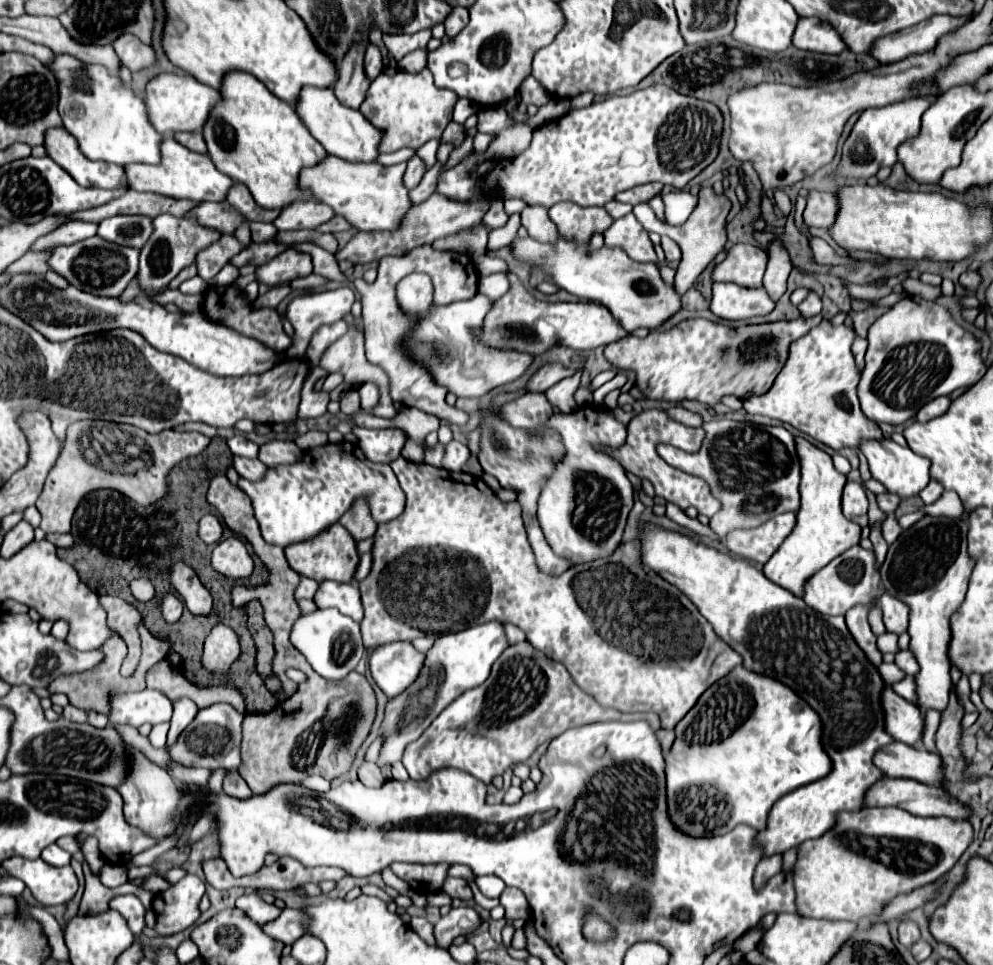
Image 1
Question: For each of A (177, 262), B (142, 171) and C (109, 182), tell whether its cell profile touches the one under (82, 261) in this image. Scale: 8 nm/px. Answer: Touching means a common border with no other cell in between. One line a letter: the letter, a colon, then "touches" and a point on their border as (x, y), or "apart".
A: touches (138, 262)
B: apart
C: apart

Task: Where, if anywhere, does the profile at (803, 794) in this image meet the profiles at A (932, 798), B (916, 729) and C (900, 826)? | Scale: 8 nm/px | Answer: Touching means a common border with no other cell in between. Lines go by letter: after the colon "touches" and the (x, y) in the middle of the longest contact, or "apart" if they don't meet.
A: touches (869, 789)
B: touches (884, 715)
C: touches (834, 825)

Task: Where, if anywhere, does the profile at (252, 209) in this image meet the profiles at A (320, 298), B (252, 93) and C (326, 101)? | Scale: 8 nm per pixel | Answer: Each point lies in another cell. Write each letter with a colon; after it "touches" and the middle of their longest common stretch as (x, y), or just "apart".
A: apart
B: touches (255, 199)
C: apart

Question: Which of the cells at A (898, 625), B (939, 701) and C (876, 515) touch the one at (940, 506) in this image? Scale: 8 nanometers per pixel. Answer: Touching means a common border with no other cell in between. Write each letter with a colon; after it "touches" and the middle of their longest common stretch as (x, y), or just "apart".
A: apart
B: touches (944, 516)
C: apart

